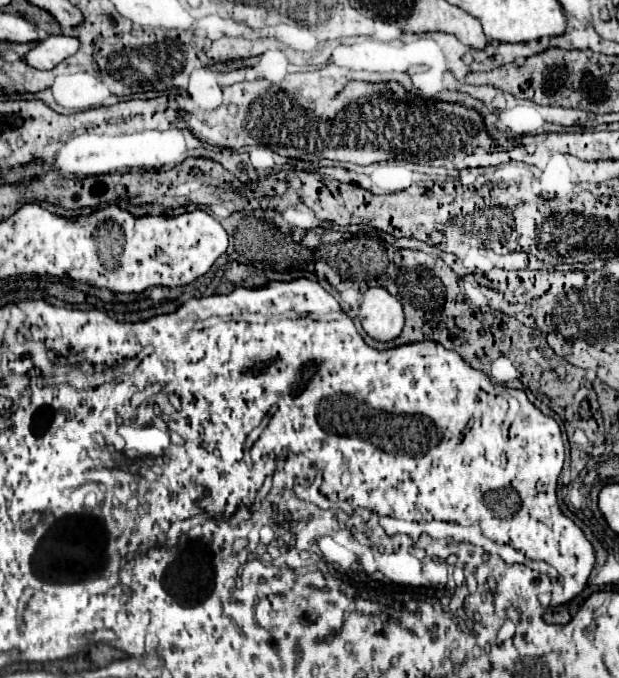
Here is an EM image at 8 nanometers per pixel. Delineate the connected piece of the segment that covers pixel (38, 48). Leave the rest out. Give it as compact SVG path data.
M51 35L41 43L37 43L23 57L23 61L27 61L35 69L53 69L67 57L75 55L77 49L79 49L79 39L67 37L67 35Z

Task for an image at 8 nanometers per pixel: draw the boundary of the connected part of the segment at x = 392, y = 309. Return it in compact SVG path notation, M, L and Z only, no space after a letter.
M373 287L363 297L359 321L371 339L387 343L403 331L403 307L387 289Z

